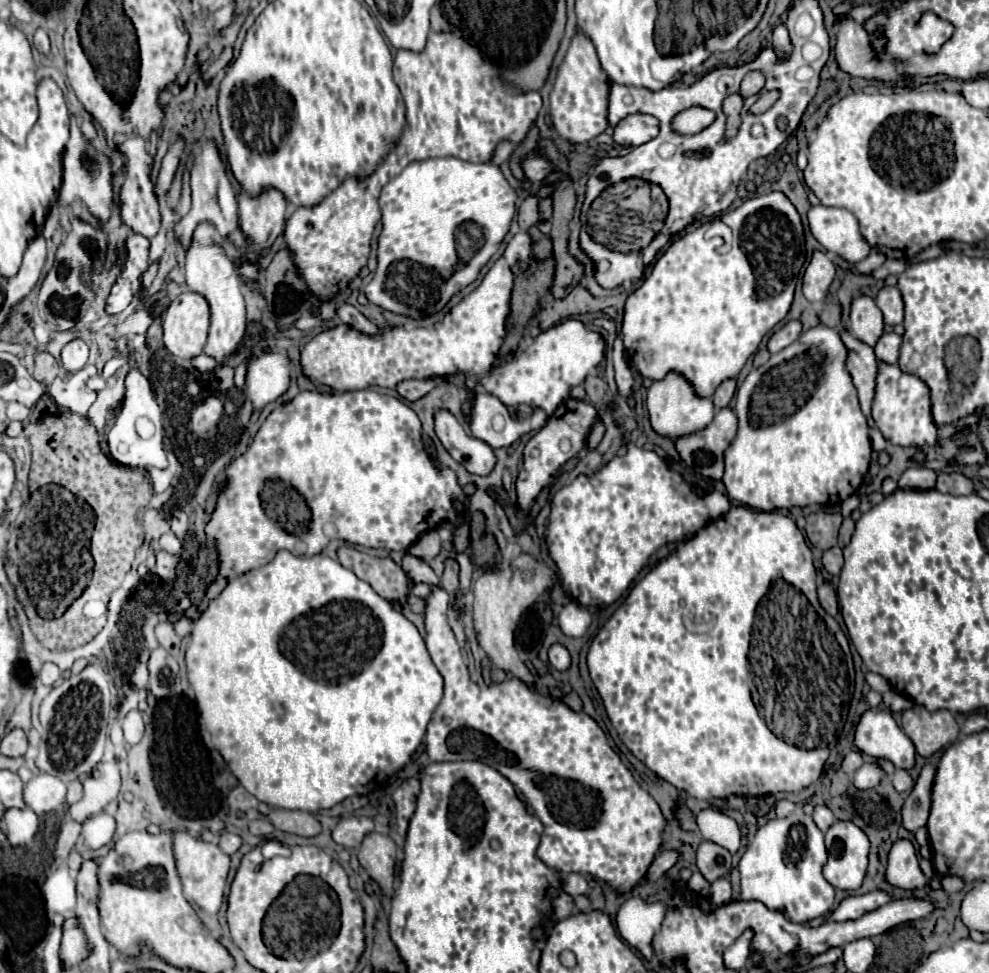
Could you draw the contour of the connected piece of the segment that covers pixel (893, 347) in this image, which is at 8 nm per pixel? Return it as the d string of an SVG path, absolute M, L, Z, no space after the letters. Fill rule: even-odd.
M888 332L874 346L876 358L886 362L886 364L896 364L900 358L900 346L902 346L902 338L896 332Z

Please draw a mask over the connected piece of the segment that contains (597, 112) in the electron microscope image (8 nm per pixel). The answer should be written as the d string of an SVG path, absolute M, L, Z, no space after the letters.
M578 30L558 68L558 78L550 94L550 118L560 138L572 144L584 144L602 134L608 128L608 92L610 80L598 60L596 48L590 38Z

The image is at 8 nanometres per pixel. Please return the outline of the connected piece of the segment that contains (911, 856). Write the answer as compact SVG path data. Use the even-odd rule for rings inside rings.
M896 840L888 854L886 880L894 886L914 890L926 884L926 876L920 868L916 848L910 840Z

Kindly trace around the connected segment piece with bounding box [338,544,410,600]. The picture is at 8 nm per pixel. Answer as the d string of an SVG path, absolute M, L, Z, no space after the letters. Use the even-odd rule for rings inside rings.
M344 544L338 548L338 560L386 600L400 600L408 594L410 580L390 558L374 558Z

